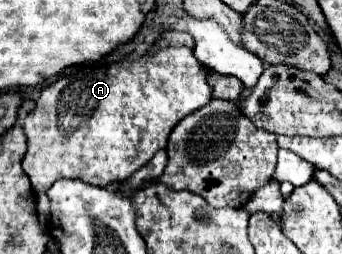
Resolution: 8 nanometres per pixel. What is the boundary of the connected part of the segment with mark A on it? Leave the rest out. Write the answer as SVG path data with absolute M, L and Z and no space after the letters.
M164 48L152 56L110 66L80 66L46 86L36 100L36 110L26 116L24 132L28 138L28 152L22 160L22 168L34 192L46 192L60 178L78 178L100 188L110 182L124 182L158 150L166 148L172 128L182 118L206 106L210 98L212 88L206 82L206 68L196 60L190 48Z

